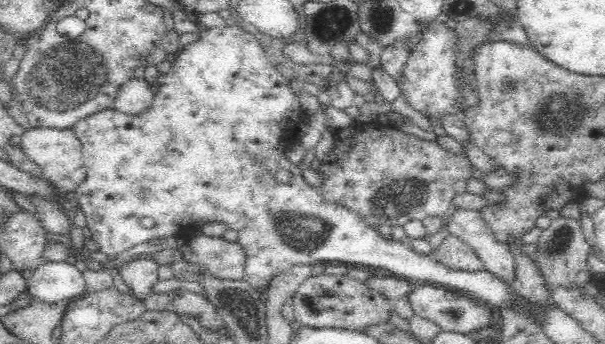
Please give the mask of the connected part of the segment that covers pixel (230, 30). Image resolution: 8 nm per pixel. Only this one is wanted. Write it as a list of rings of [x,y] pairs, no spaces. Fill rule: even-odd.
[[[229,22],[226,26],[215,26],[215,28],[205,28],[205,26],[201,25],[201,28],[195,34],[199,40],[197,39],[195,42],[187,44],[187,46],[181,46],[178,53],[172,59],[171,68],[158,74],[156,80],[158,83],[158,92],[154,94],[149,106],[141,109],[139,114],[126,114],[111,106],[100,109],[100,112],[95,112],[93,115],[79,120],[73,126],[76,136],[81,139],[87,176],[72,194],[84,212],[87,228],[91,232],[91,239],[99,246],[100,252],[114,257],[119,252],[133,248],[133,246],[137,246],[141,242],[147,242],[147,240],[167,238],[167,236],[175,235],[178,235],[179,238],[187,239],[194,229],[194,224],[199,224],[199,222],[201,224],[211,224],[211,222],[217,224],[217,222],[220,222],[221,224],[226,224],[227,228],[237,232],[238,243],[242,246],[246,256],[244,268],[245,282],[248,282],[249,286],[252,286],[259,292],[268,290],[269,284],[271,284],[275,276],[283,274],[290,267],[296,265],[313,266],[321,262],[333,262],[336,264],[351,263],[379,268],[380,270],[384,269],[391,272],[395,277],[417,281],[421,285],[427,284],[437,287],[447,287],[448,289],[457,289],[458,291],[463,291],[465,294],[469,294],[471,297],[477,297],[479,301],[485,301],[485,303],[489,303],[493,307],[501,308],[505,305],[522,307],[522,302],[516,300],[516,296],[512,294],[510,287],[504,282],[501,282],[500,278],[491,275],[489,272],[484,270],[476,271],[475,273],[460,272],[441,267],[429,255],[413,252],[411,247],[403,243],[402,240],[398,241],[392,237],[383,237],[376,227],[369,226],[348,208],[337,203],[327,202],[321,196],[320,190],[315,188],[315,186],[311,186],[303,178],[301,168],[287,159],[285,151],[279,150],[279,146],[283,146],[283,144],[290,145],[294,142],[296,133],[308,116],[308,111],[303,110],[303,106],[301,106],[299,94],[295,92],[295,88],[289,86],[291,78],[287,78],[283,72],[279,72],[276,64],[270,60],[268,52],[266,52],[257,37],[254,37],[239,26],[235,26],[234,23]],[[279,170],[288,170],[292,173],[288,182],[277,182],[275,173]]]

